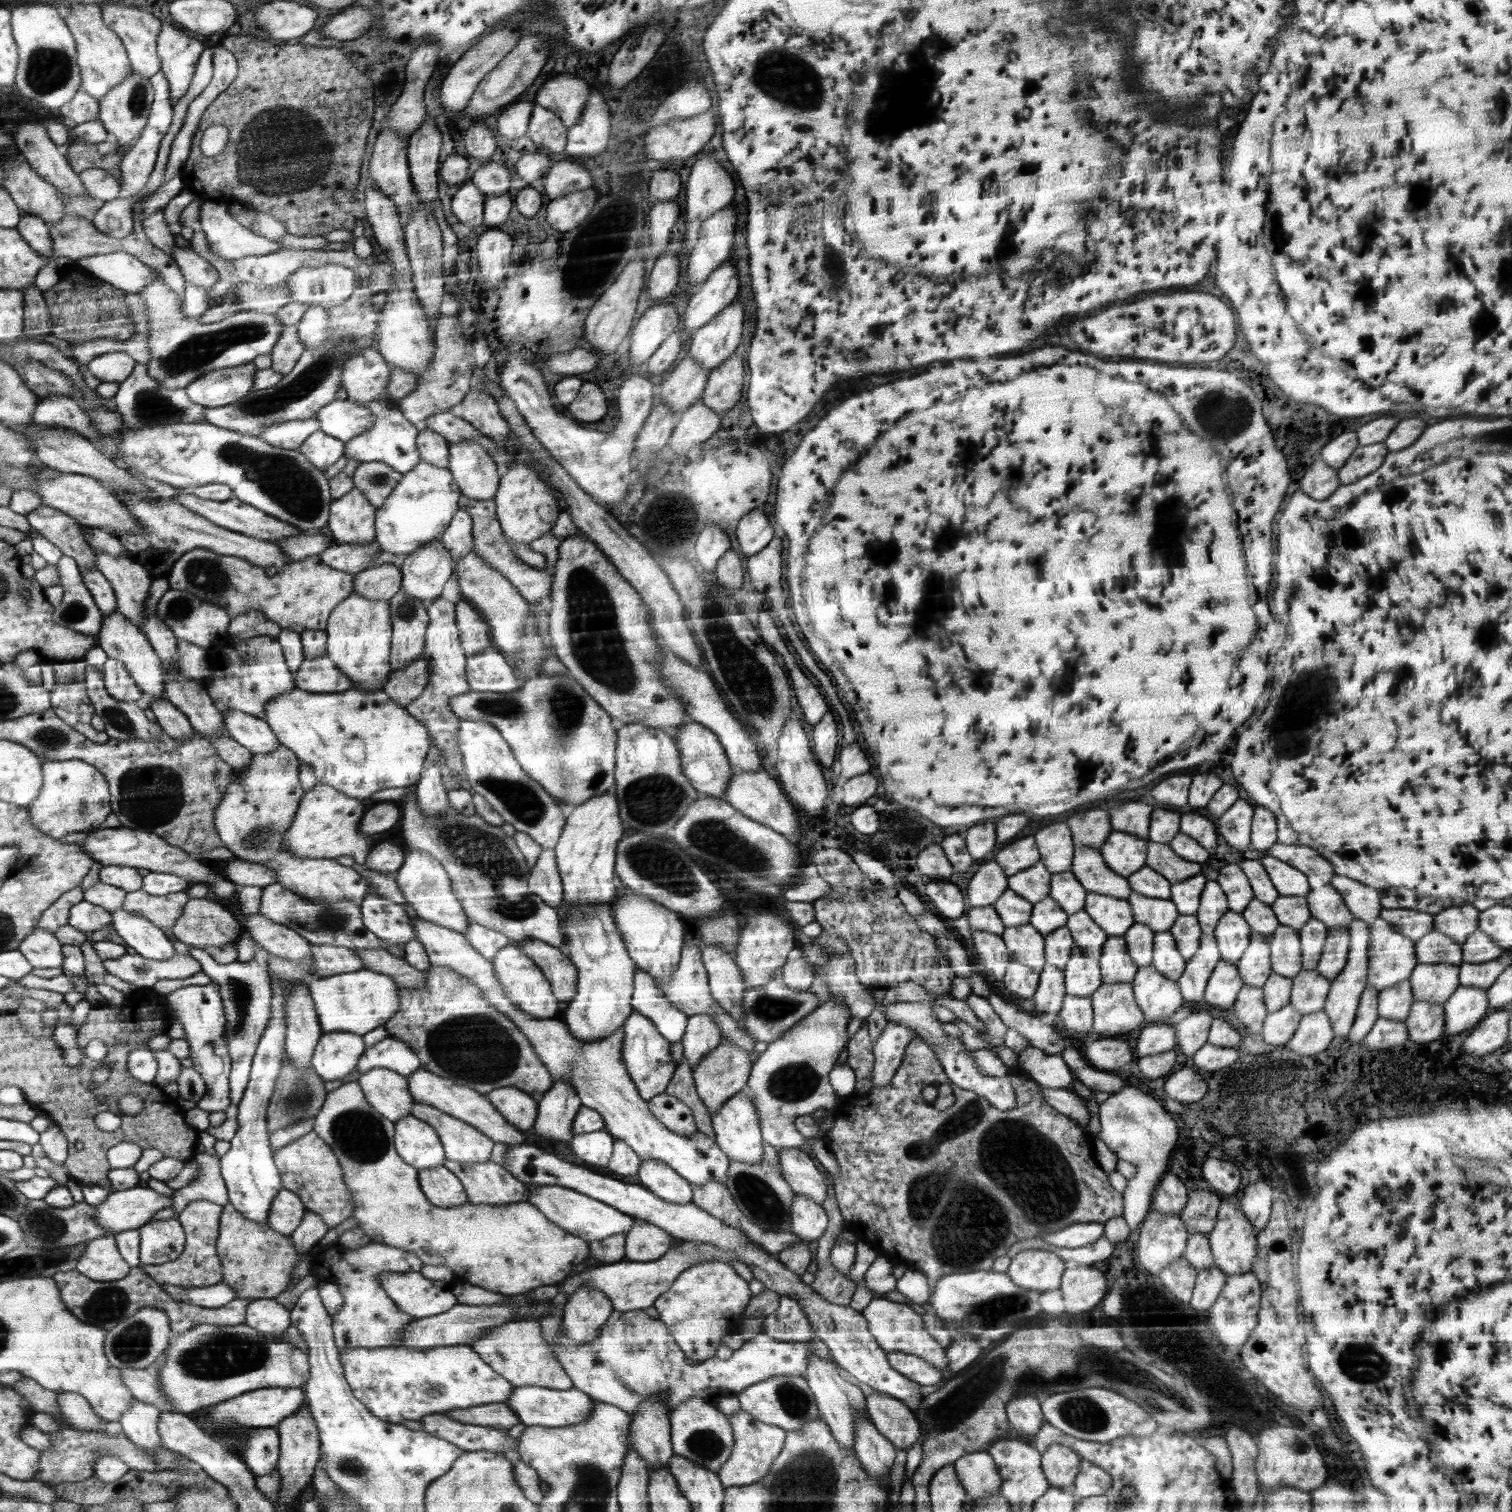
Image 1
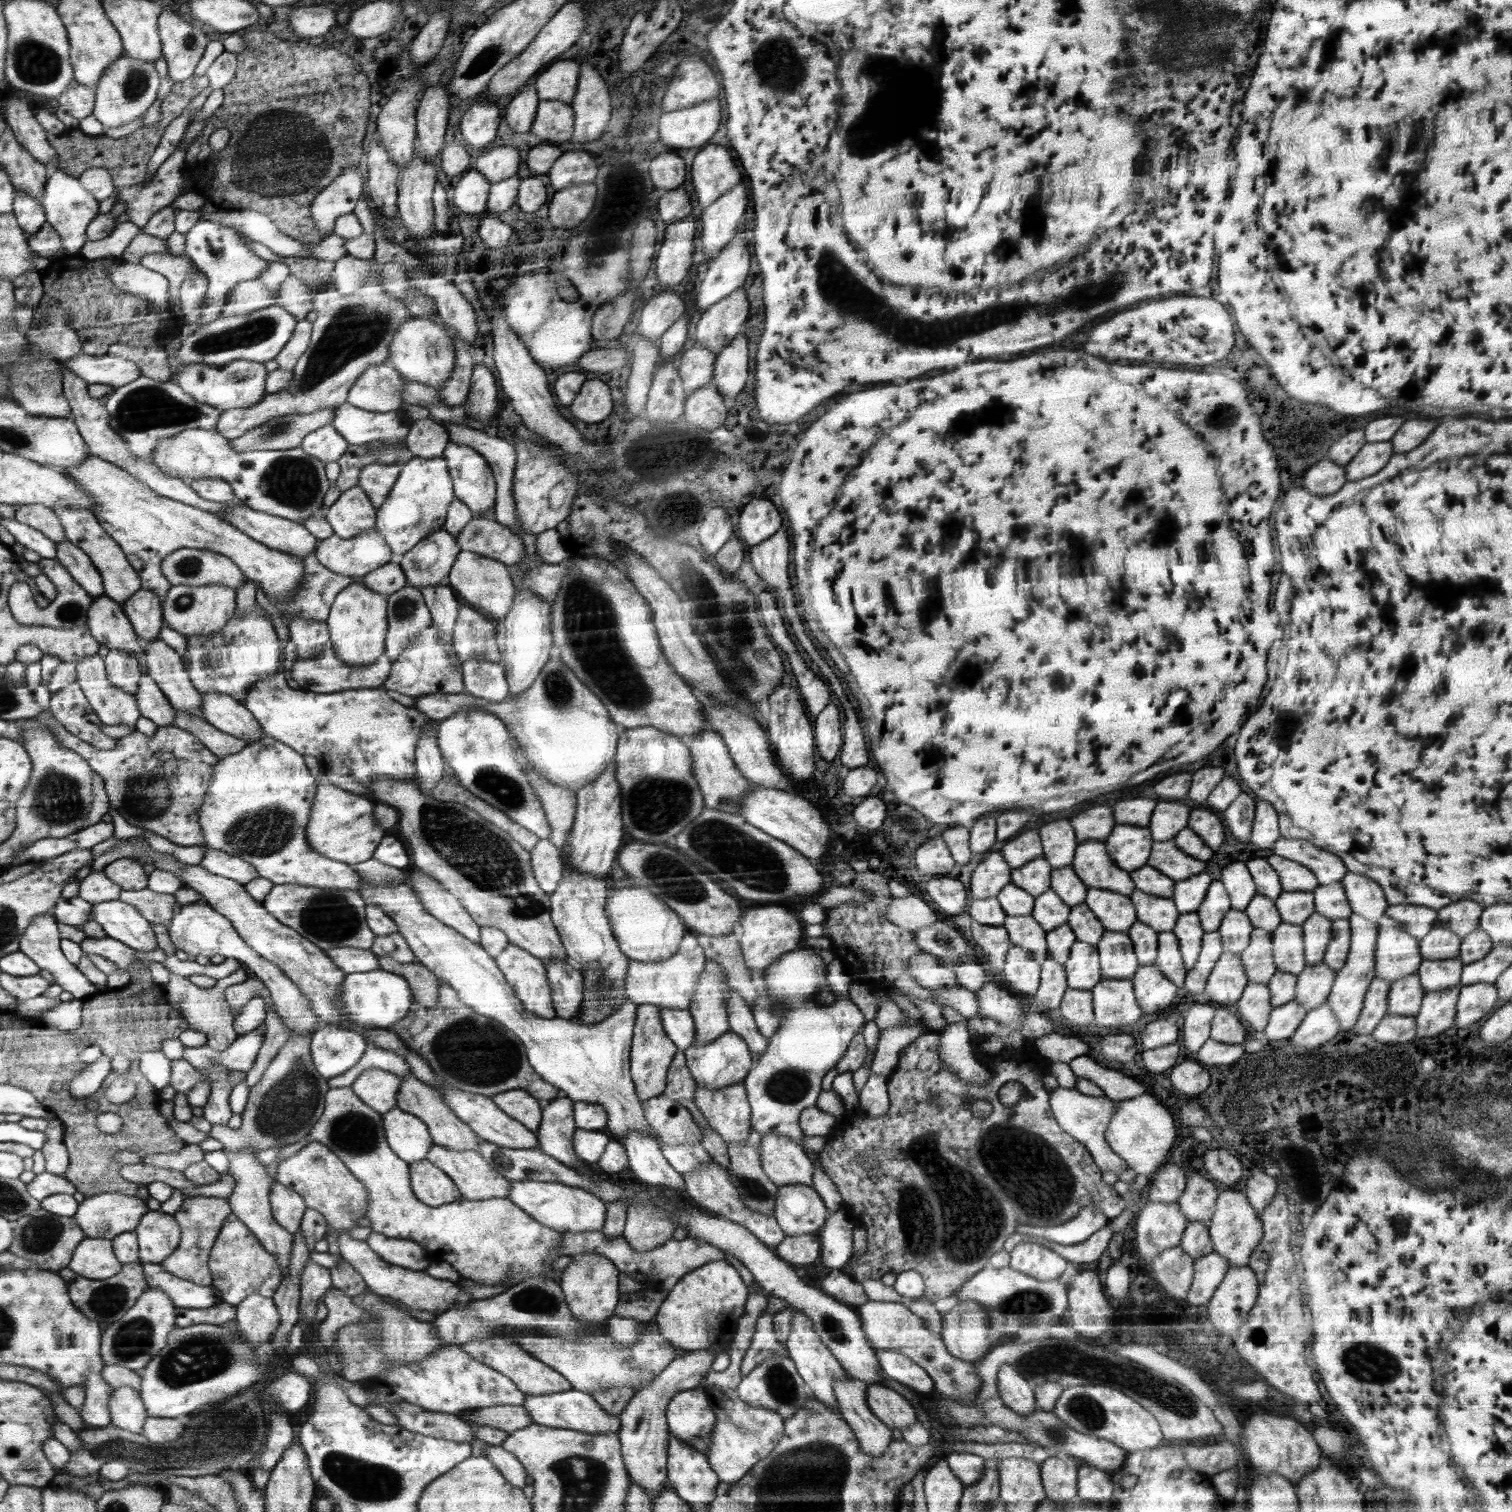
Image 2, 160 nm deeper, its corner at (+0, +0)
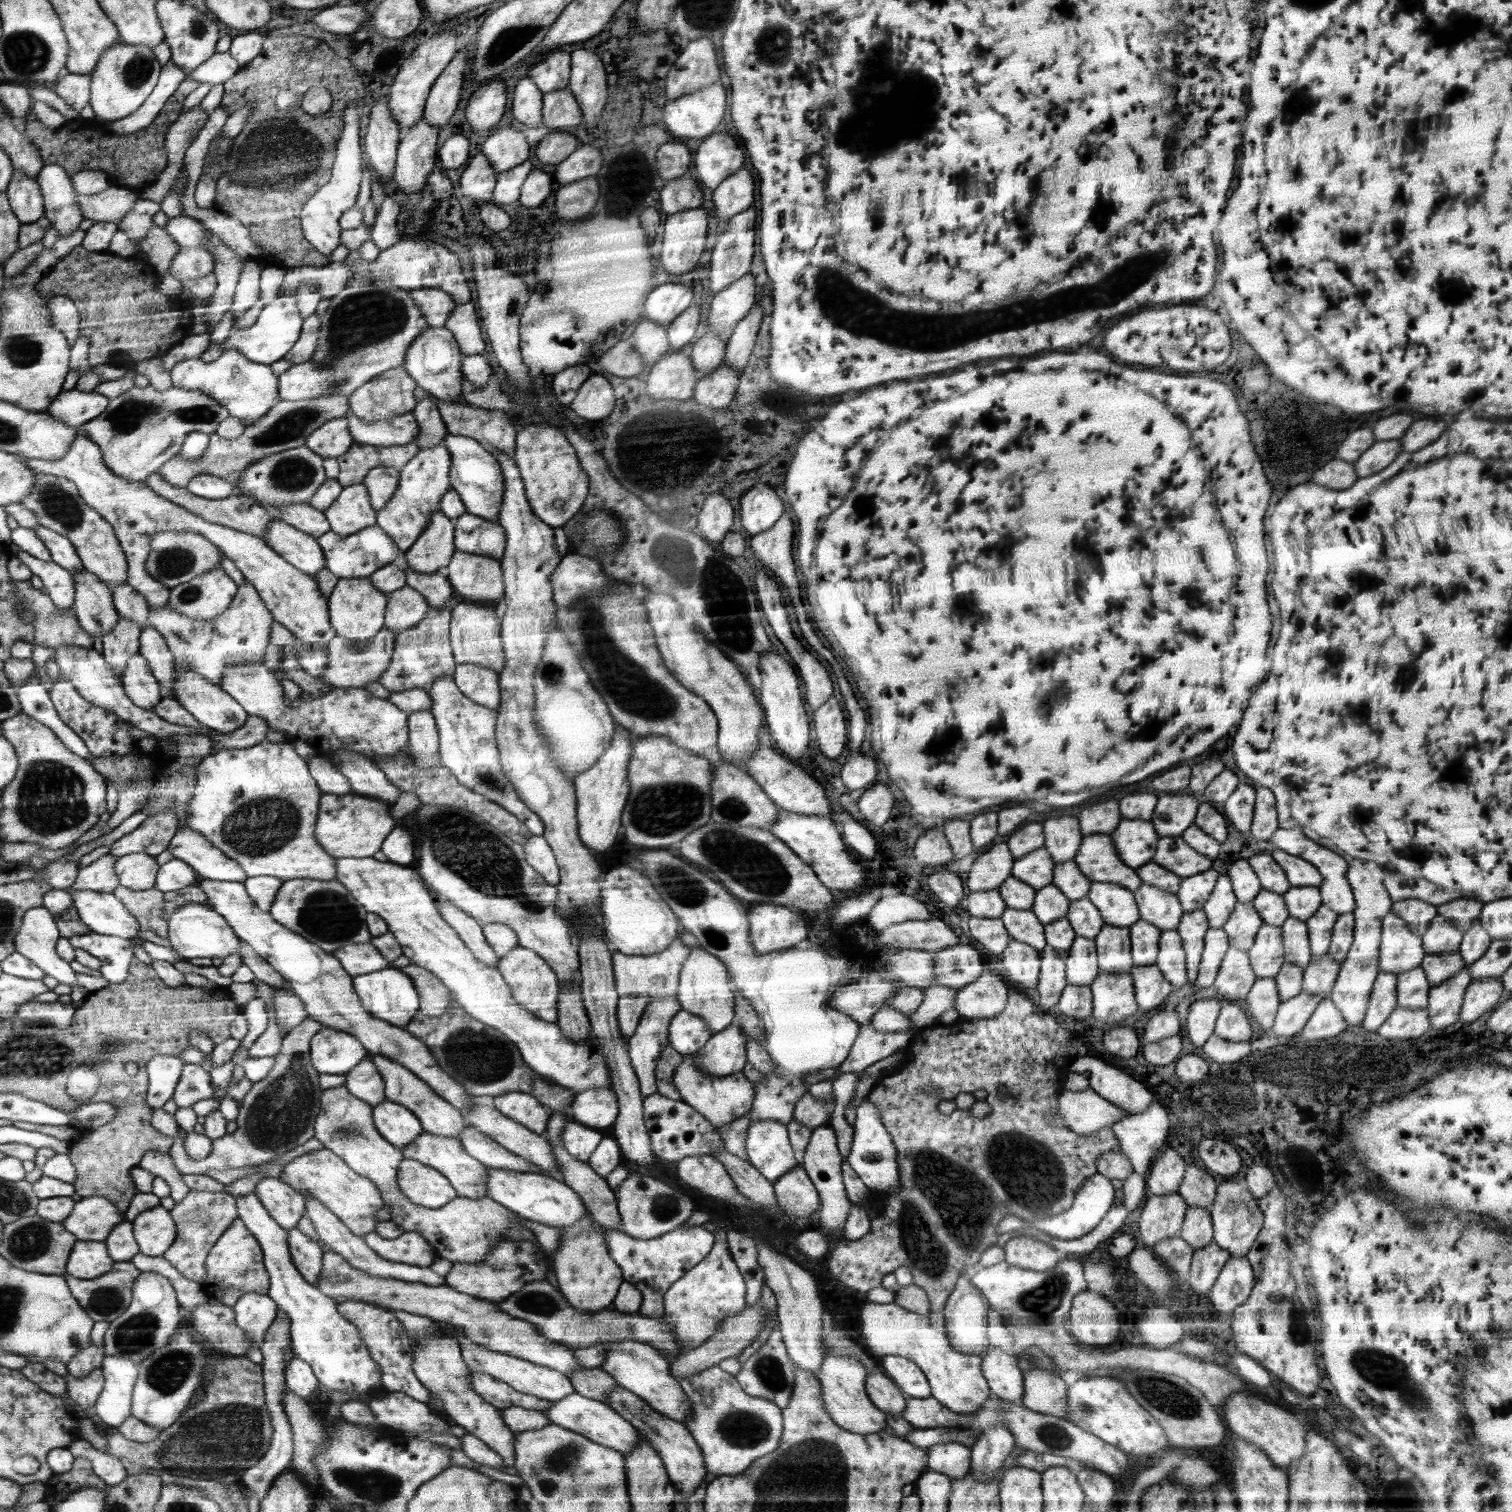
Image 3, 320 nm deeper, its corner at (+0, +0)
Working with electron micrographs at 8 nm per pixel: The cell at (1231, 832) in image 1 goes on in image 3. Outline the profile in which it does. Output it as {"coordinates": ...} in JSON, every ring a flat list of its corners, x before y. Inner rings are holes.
{"coordinates":[[1240,782,1223,802,1230,824,1240,833,1250,830,1255,807,1255,786]]}

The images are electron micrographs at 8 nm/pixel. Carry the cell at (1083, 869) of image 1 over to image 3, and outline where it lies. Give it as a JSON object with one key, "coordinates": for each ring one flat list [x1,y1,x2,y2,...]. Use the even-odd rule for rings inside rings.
{"coordinates":[[1086,836,1073,860,1090,882,1116,883,1132,892,1142,883,1134,869,1116,856,1108,836]]}

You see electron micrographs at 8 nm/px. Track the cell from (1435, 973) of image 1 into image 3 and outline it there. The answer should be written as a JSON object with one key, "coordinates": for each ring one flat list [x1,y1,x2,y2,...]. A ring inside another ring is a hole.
{"coordinates":[[1459,952,1436,953,1434,955,1426,954,1420,963,1420,967,1426,973,1428,984,1436,986,1462,971,1465,964]]}

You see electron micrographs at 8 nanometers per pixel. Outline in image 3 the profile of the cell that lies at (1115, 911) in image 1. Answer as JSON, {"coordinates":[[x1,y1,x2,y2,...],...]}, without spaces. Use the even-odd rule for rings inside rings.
{"coordinates":[[1092,882,1087,897,1092,901,1092,904,1098,908,1106,925,1129,927,1141,919,1134,893,1119,884]]}

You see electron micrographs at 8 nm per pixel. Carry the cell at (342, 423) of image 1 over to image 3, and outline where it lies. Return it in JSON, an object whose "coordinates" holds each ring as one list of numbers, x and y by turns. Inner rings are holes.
{"coordinates":[[349,411,348,428,355,442,377,447,391,447,414,442,419,434,419,423,415,415,407,412,390,420,367,422]]}

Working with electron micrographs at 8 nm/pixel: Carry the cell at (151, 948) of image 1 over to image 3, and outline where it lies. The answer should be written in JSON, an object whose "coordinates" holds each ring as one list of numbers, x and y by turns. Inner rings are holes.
{"coordinates":[[70,891,80,920,88,924,95,933,119,936,128,940,134,937,141,938,134,914,113,893]]}

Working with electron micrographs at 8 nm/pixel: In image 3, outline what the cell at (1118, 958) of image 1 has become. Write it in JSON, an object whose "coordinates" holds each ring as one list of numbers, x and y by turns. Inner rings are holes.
{"coordinates":[[1105,924,1093,940,1102,973,1128,973,1133,967,1129,927]]}

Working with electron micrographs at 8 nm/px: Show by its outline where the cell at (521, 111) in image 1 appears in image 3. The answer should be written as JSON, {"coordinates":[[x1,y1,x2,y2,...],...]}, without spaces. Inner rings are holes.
{"coordinates":[[528,76,516,84,513,95,514,118,528,127,542,126,543,124,543,92]]}

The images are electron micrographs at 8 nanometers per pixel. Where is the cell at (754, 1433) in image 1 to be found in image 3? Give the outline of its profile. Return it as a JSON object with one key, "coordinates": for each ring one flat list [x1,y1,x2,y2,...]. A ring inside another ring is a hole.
{"coordinates":[[715,1365,691,1378,680,1379,679,1383,690,1397,694,1412,685,1425,702,1448,711,1478,740,1475,756,1459,779,1448,784,1427,782,1409,775,1401,752,1396,740,1388,738,1378,732,1373]]}

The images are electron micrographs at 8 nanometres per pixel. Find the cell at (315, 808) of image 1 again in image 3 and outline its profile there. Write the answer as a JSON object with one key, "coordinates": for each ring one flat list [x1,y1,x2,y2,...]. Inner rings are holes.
{"coordinates":[[350,792,346,795,324,793,323,802,320,803,319,823,315,826,315,836,319,838,319,844,323,849,335,857,340,858,370,858,382,850,387,837,393,831,394,820,390,818,386,802,378,802,378,798,364,798,364,795]]}

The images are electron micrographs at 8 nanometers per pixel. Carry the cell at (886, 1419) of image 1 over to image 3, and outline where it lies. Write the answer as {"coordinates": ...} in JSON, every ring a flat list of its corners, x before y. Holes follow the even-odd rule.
{"coordinates":[[880,1368,868,1373,865,1380,865,1389,868,1398,874,1406,887,1414,900,1415,907,1408,907,1400,902,1396,902,1392,888,1380]]}

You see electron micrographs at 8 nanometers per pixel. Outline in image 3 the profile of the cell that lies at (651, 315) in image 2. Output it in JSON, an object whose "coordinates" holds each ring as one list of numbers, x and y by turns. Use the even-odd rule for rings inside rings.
{"coordinates":[[666,282,654,287,648,295,642,315,661,325,670,324,678,315,692,305,692,290,684,284]]}

